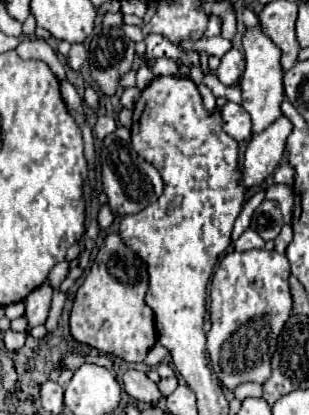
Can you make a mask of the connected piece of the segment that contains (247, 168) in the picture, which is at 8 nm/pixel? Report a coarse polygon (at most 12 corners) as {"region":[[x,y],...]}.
{"region":[[281,116],[249,140],[241,186],[261,186],[283,158],[293,124]]}

